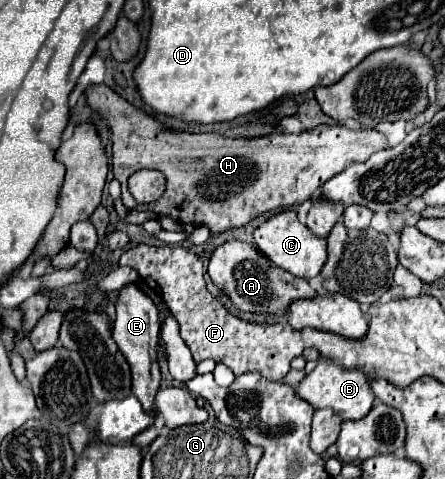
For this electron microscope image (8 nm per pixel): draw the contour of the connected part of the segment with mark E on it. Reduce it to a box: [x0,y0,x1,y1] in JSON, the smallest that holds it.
[112,285,160,409]

